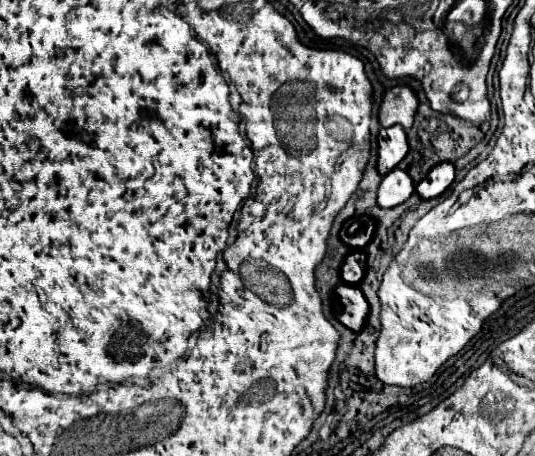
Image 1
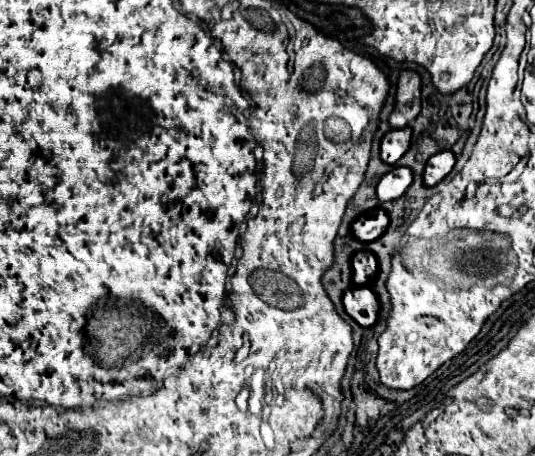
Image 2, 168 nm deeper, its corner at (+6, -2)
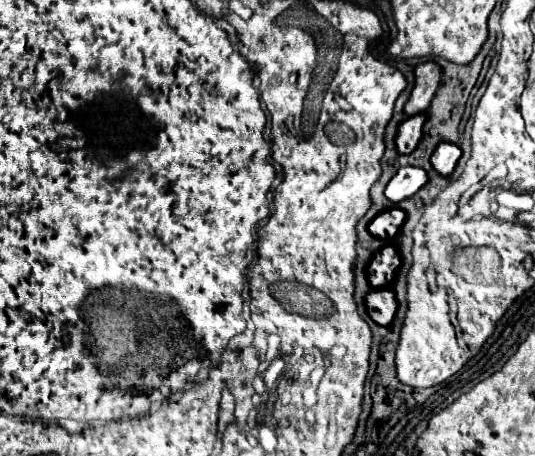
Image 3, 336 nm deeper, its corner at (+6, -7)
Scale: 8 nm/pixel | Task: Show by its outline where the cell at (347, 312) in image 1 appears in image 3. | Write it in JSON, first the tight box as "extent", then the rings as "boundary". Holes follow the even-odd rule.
{"extent":[366,287,398,325],"boundary":[[[390,287],[386,289],[376,289],[372,293],[366,295],[366,305],[368,305],[368,315],[378,323],[378,325],[390,325],[394,315],[396,315],[396,309],[398,309],[398,303],[396,303],[396,295]]]}

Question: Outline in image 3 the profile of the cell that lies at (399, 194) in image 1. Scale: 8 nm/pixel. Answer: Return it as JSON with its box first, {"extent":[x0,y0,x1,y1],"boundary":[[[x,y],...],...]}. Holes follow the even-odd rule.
{"extent":[386,167,428,203],"boundary":[[[400,167],[398,173],[386,187],[386,197],[392,203],[400,203],[410,195],[418,193],[428,183],[428,173],[420,167]]]}

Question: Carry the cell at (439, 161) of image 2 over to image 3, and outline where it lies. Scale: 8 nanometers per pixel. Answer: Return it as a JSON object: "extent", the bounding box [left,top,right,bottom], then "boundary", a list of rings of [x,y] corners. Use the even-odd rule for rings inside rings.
{"extent":[430,141,462,177],"boundary":[[[440,141],[440,145],[434,149],[430,161],[432,161],[434,169],[436,169],[440,175],[448,177],[448,175],[454,171],[460,155],[462,155],[462,151],[460,151],[460,147],[458,147],[456,143]]]}

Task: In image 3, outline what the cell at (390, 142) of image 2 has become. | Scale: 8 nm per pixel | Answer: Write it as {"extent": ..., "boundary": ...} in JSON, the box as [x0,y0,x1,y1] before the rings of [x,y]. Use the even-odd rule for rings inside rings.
{"extent":[396,113,426,153],"boundary":[[[418,113],[402,121],[402,125],[398,127],[398,135],[396,135],[398,153],[412,153],[416,149],[418,141],[422,139],[424,121],[426,121],[426,113]]]}

